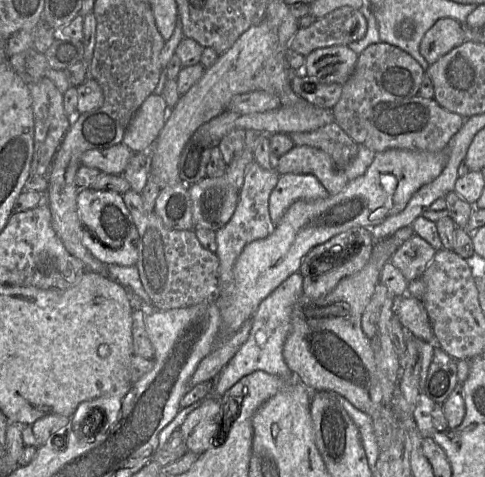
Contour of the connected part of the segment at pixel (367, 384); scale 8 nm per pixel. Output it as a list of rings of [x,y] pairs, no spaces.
[[[408,226],[400,228],[394,234],[387,236],[383,239],[380,239],[378,241],[375,241],[371,257],[368,263],[363,267],[363,269],[351,276],[343,278],[330,293],[319,298],[309,298],[306,295],[302,294],[292,309],[291,329],[283,347],[283,357],[286,364],[288,365],[290,370],[294,373],[295,379],[301,382],[306,388],[308,388],[312,392],[329,392],[329,393],[334,393],[336,395],[343,396],[349,402],[351,402],[351,404],[353,404],[357,409],[366,413],[371,418],[377,417],[379,410],[383,406],[385,406],[385,404],[383,402],[382,388],[381,388],[380,381],[377,374],[374,352],[373,352],[369,339],[367,338],[367,336],[365,335],[362,329],[362,315],[375,292],[375,288],[377,284],[380,282],[380,275],[381,275],[384,265],[387,262],[391,261],[393,255],[396,253],[396,251],[404,242],[406,242],[407,240],[411,239],[414,236],[415,233],[414,233],[413,228],[411,229],[407,227]]]

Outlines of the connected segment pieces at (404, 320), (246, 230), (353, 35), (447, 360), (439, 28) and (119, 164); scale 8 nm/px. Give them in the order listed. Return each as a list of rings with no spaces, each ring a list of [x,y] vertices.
[[[409,295],[394,297],[393,310],[401,325],[414,337],[434,343],[432,325],[420,299]]]
[[[255,161],[248,165],[233,215],[222,228],[215,232],[216,255],[219,259],[219,294],[231,292],[234,264],[244,247],[252,241],[268,237],[276,227],[269,214],[269,196],[279,177],[274,166],[273,169],[264,169]]]
[[[344,6],[316,19],[306,28],[299,28],[288,44],[288,50],[307,56],[312,51],[330,46],[348,46],[362,39],[367,32],[367,21],[360,10]]]
[[[436,344],[430,364],[424,393],[438,404],[443,404],[456,385],[457,361]]]
[[[441,18],[425,33],[420,54],[432,65],[465,40],[463,25],[453,18]]]
[[[122,143],[103,150],[88,150],[81,156],[81,165],[105,174],[122,175],[133,153]]]

